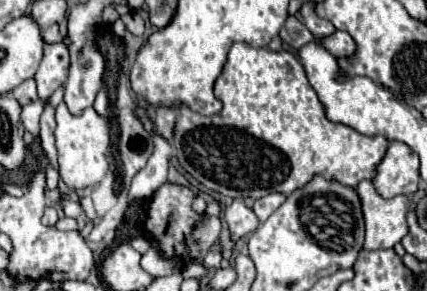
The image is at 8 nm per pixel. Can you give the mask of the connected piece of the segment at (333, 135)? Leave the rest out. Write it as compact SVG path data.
M245 42L233 44L223 74L215 82L215 96L223 104L221 112L215 116L199 116L189 110L189 106L179 106L179 116L169 144L173 146L173 154L179 160L183 174L189 174L205 188L229 198L259 200L271 192L291 194L317 174L355 188L361 180L375 178L377 166L389 146L383 136L363 136L345 124L329 122L325 118L323 104L305 76L305 68L287 50L273 52L269 48L253 48Z

